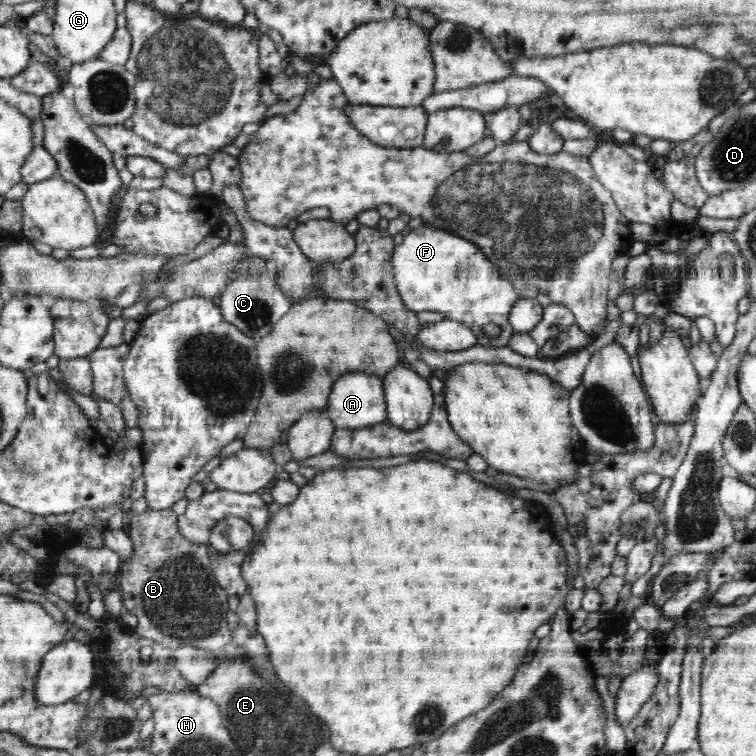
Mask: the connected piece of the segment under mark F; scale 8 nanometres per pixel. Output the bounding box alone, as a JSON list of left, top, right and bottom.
[393,225,519,346]

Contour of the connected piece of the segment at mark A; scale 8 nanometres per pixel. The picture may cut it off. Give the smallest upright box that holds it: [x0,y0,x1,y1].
[325,373,386,429]

